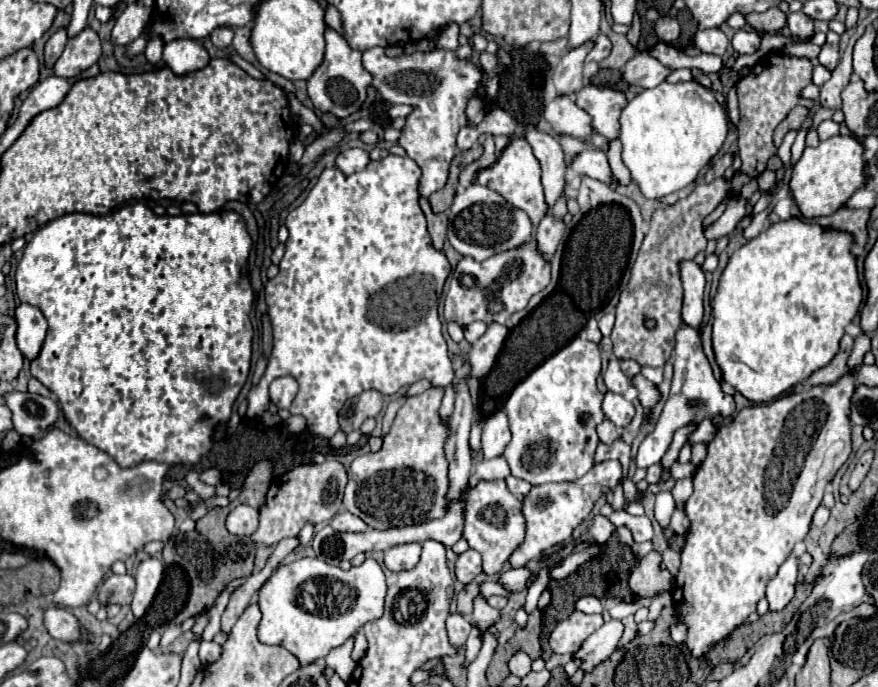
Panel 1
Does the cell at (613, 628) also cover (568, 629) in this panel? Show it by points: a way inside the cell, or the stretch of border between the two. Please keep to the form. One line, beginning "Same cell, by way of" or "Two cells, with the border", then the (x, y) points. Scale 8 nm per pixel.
Two cells, with the border (574, 655), (583, 646), (584, 641), (594, 631), (602, 627), (606, 617)

